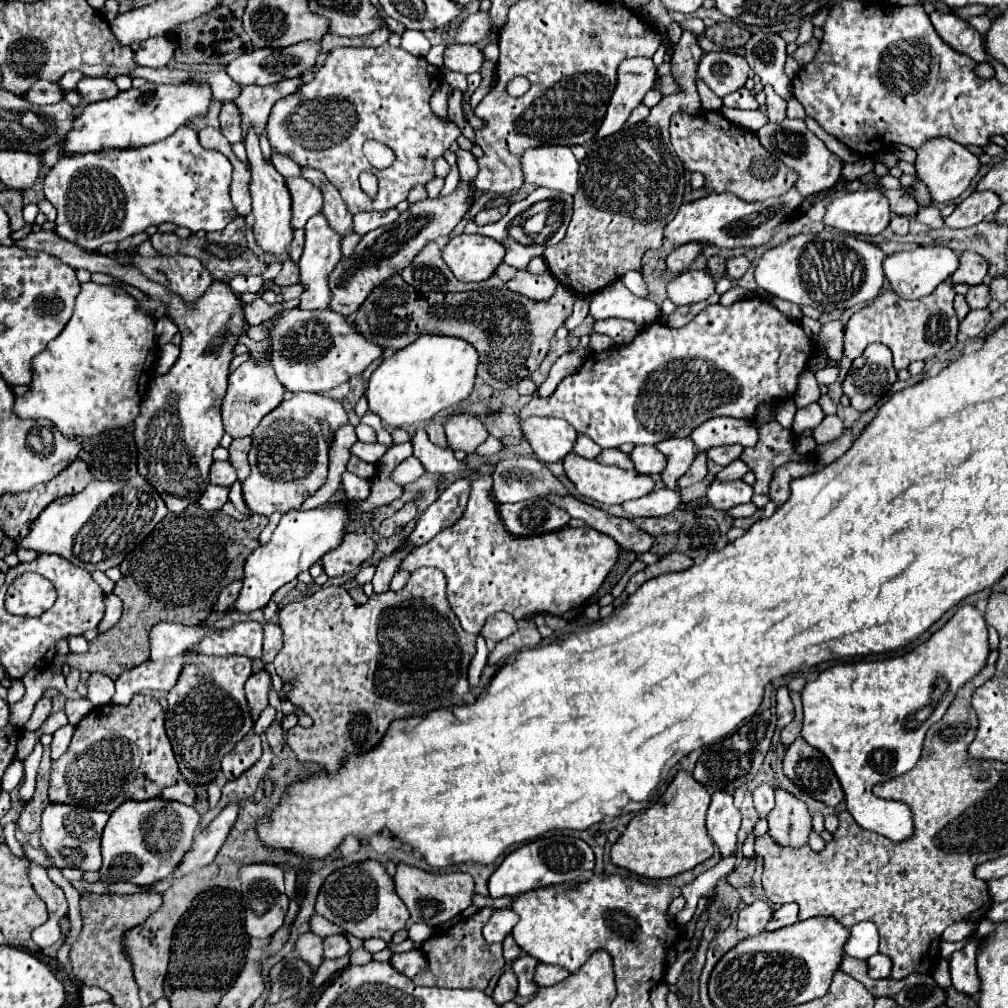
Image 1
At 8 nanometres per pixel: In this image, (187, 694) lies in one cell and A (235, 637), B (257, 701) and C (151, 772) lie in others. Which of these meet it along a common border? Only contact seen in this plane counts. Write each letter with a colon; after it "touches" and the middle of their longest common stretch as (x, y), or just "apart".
A: touches (219, 655)
B: touches (247, 700)
C: touches (171, 745)

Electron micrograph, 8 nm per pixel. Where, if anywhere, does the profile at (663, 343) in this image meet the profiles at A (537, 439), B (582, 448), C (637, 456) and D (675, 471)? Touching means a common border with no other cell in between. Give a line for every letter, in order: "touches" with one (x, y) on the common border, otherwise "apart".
A: touches (553, 417)
B: touches (592, 439)
C: touches (643, 444)
D: touches (671, 438)

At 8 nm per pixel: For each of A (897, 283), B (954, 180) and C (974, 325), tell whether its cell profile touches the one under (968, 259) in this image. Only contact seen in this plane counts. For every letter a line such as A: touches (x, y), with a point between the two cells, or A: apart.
A: touches (956, 268)
B: apart
C: apart

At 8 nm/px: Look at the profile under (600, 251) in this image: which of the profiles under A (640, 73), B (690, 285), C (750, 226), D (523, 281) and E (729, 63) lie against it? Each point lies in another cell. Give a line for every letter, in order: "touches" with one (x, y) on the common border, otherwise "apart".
A: touches (609, 134)
B: apart
C: touches (671, 220)
D: touches (553, 275)
E: touches (698, 65)

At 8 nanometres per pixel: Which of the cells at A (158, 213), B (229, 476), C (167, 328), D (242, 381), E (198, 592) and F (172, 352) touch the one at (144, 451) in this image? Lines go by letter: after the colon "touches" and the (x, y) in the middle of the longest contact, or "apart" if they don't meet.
A: touches (73, 242)
B: touches (208, 471)
C: touches (174, 322)
D: touches (221, 411)
E: touches (181, 511)
F: touches (172, 365)

